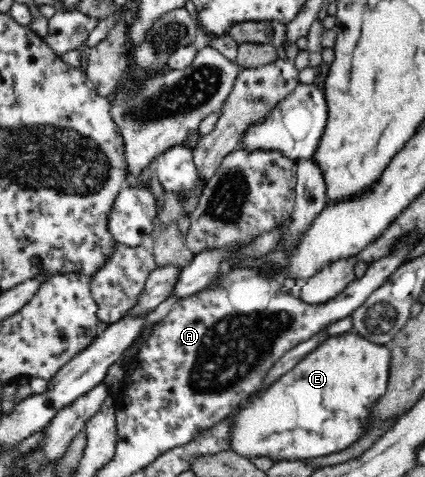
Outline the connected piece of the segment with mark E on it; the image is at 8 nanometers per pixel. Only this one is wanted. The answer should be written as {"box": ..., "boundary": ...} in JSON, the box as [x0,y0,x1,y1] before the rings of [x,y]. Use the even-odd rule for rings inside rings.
{"box":[230,331,391,461],"boundary":[[[348,331],[326,338],[305,355],[286,375],[274,381],[264,395],[244,402],[245,409],[236,417],[230,449],[246,456],[270,456],[274,461],[312,459],[338,453],[366,435],[370,413],[388,391],[391,353],[385,344],[373,342],[360,332]]]}

